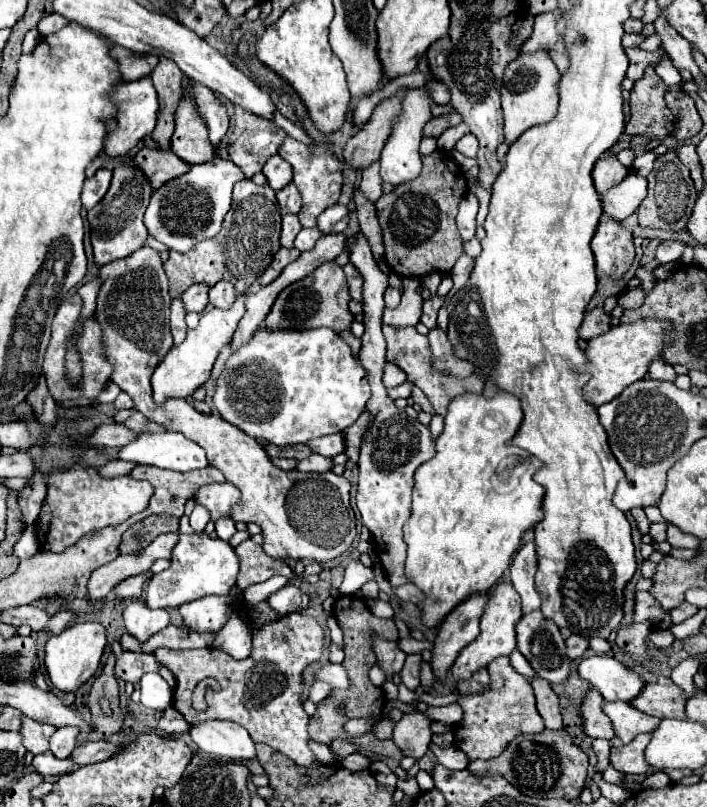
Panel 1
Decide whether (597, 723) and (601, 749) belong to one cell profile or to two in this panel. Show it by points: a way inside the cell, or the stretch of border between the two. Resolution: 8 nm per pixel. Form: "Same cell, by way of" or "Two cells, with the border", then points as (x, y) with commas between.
Two cells, with the border (593, 740), (604, 739), (613, 743)

